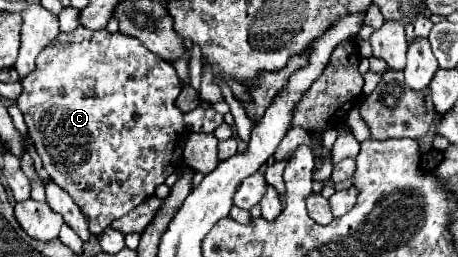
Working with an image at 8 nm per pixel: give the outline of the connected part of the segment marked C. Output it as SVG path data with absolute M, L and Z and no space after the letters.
M77 27L73 33L59 33L37 57L37 67L25 75L21 79L21 95L17 97L17 105L19 109L23 111L25 115L25 123L29 125L29 133L31 133L31 141L39 153L39 157L43 159L43 167L45 171L49 173L49 177L61 187L65 189L73 201L77 205L81 205L81 209L85 211L85 215L89 217L89 231L93 235L101 235L109 225L111 221L123 217L125 213L129 213L133 207L141 205L143 201L147 201L149 197L153 197L153 191L159 183L163 183L171 173L175 173L179 169L179 163L181 163L181 141L185 139L187 135L187 125L183 121L183 113L181 109L175 105L175 99L177 95L181 93L181 81L177 77L177 71L175 67L157 57L155 53L151 53L149 49L145 49L145 45L141 45L141 41L137 37L129 37L129 35L123 35L123 33L109 33L107 29L99 29L99 31L91 31L87 27Z

